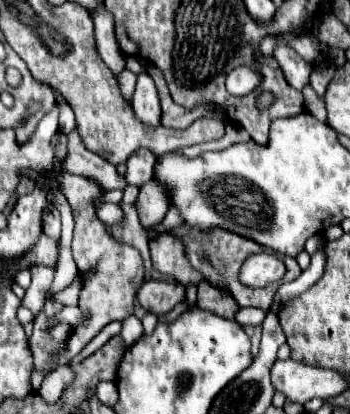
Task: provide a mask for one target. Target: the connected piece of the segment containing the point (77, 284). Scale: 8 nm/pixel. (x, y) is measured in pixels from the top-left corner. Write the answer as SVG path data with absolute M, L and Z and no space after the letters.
M76 276L74 278L74 282L66 288L66 290L62 290L62 292L58 292L58 294L48 294L48 298L50 300L56 300L56 302L60 302L60 304L64 304L64 306L76 306L78 304L78 294L80 294L80 288L82 288L82 282L84 282L86 278L84 276Z

